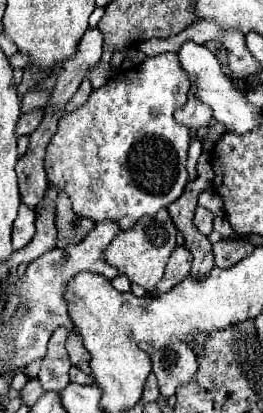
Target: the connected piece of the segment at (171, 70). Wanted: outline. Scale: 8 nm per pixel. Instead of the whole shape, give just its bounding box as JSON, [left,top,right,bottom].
[45,54,191,230]

